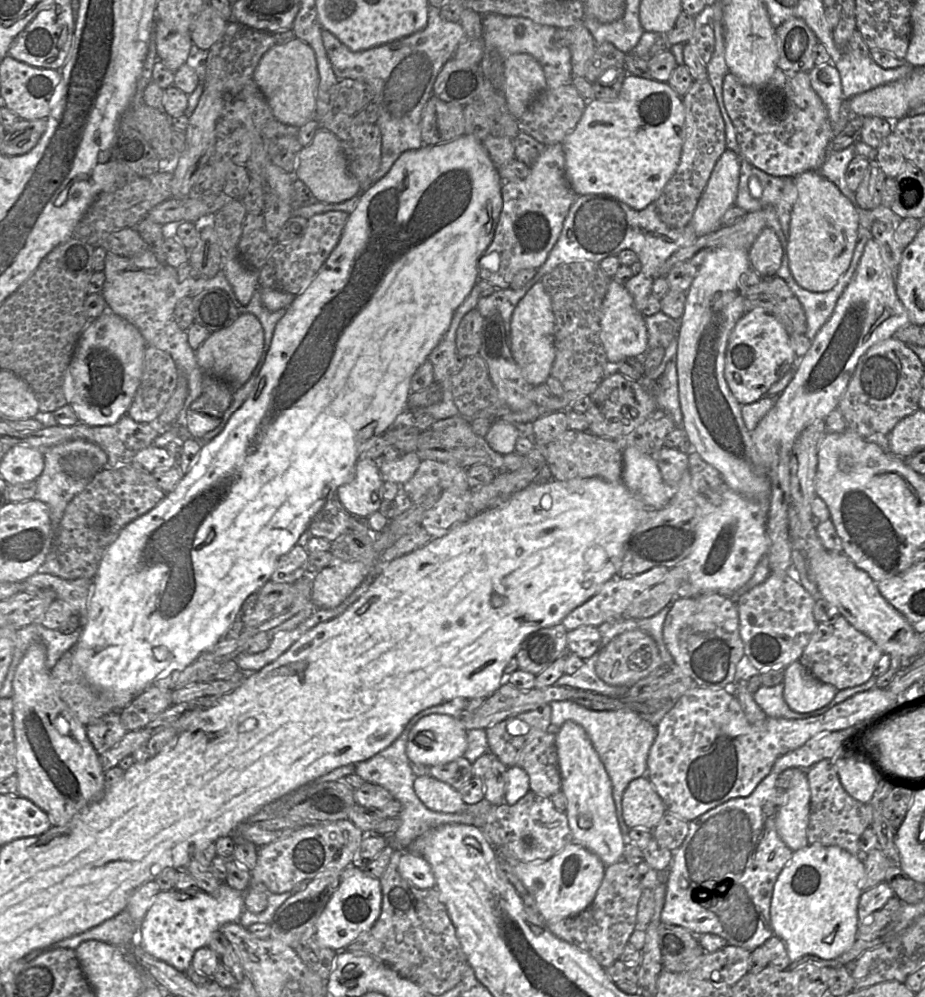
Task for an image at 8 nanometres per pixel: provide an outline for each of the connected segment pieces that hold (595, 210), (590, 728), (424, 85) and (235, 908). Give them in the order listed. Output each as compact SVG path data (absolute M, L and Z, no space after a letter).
M607 195L577 196L568 211L556 244L550 251L546 262L537 269L534 278L521 289L496 289L489 296L480 297L476 309L484 318L497 312L501 315L509 343L511 342L512 315L518 303L537 282L541 281L544 275L564 264L577 261L600 263L606 257L617 256L622 250L632 250L637 254L642 269L624 287L632 296L636 308L642 312L651 294L654 281L660 277L659 271L665 261L680 248L692 245L696 239L691 221L683 228L670 228L660 219L655 202L643 210L634 210Z
M570 700L553 701L549 705L551 707L551 729L555 733L567 721L579 724L587 733L611 780L617 819L625 844L632 843L628 839L631 829L626 825L622 815L622 797L632 780L646 775L649 751L657 736L656 727L651 725L644 716L629 709L595 711Z
M430 4L428 23L424 29L361 51L352 51L334 34L323 28L324 47L336 77L339 80L351 78L363 81L373 90L373 102L378 107L375 124L381 132L381 163L371 179L371 185L389 172L402 153L424 145L421 137L423 109L433 95L433 85L438 73L465 38L460 22L444 19L439 7Z
M222 882L214 894L208 894L197 887L186 890L160 890L138 926L137 942L143 950L153 957L184 973L191 965L195 951L201 947L209 946L213 932L218 931L226 923L239 921L245 910L245 895L246 891L233 889L226 882Z

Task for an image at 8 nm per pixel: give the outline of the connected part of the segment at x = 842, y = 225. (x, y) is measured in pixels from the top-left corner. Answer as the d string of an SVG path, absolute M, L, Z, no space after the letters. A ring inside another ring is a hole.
M808 170L795 178L798 197L793 206L788 237L788 267L799 286L812 292L832 289L847 271L859 240L856 206L819 171Z

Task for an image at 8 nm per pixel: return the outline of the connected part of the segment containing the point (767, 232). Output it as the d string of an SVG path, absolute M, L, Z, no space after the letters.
M769 227L760 232L748 254L750 267L764 278L775 276L782 263L782 245Z

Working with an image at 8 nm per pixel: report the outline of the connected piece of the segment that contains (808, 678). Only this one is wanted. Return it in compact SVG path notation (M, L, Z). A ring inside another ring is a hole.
M799 660L785 668L783 697L798 713L809 713L828 705L838 692L817 679Z

